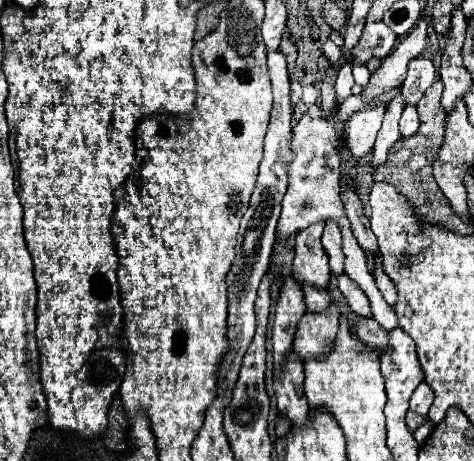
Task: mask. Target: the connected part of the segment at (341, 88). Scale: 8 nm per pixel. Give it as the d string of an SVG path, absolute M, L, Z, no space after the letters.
M349 62L349 64L343 64L341 70L339 70L337 84L335 84L335 90L337 90L337 98L339 98L339 102L345 100L345 98L351 94L351 86L355 84L353 74L351 74L351 68L353 68L353 64Z

